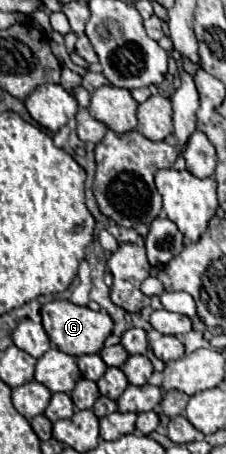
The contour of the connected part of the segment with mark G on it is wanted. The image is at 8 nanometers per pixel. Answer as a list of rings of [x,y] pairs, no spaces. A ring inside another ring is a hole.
[[[50,301],[46,305],[42,305],[40,309],[42,315],[42,325],[50,337],[50,341],[62,349],[68,355],[80,357],[86,353],[98,353],[106,341],[106,337],[112,333],[112,319],[108,313],[104,311],[92,311],[88,307],[80,307],[74,305],[70,301]]]

